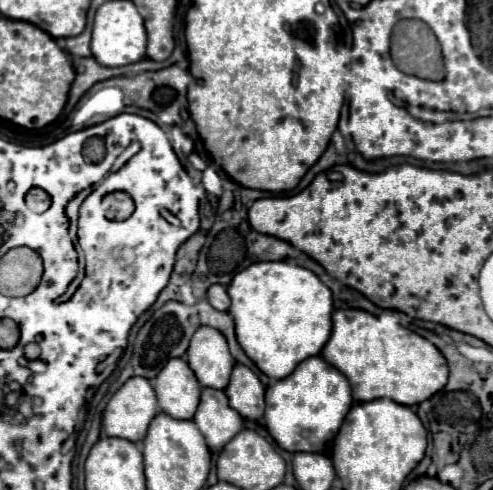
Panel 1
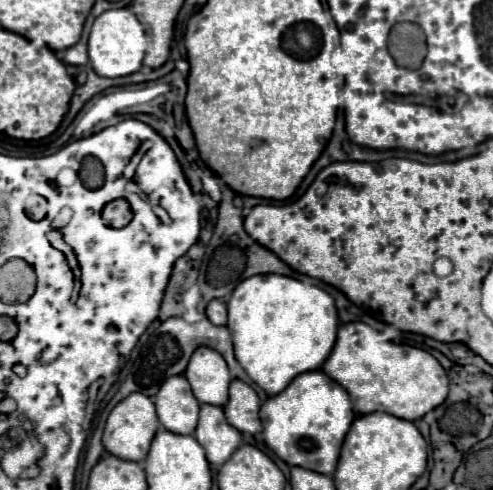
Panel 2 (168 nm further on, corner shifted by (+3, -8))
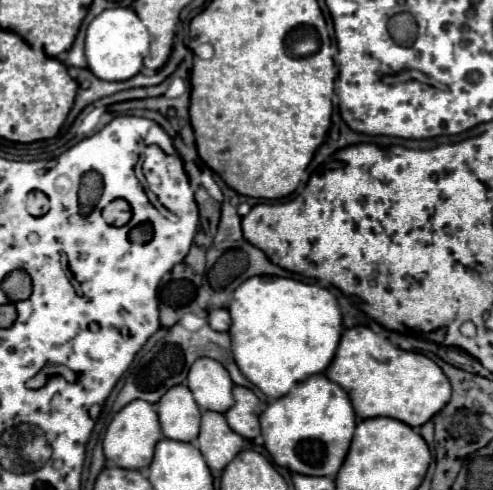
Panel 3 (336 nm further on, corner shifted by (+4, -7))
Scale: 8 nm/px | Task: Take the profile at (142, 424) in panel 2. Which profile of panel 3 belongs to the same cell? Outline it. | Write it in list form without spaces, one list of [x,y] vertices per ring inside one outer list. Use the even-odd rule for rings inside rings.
[[[136,399],[132,403],[128,403],[126,407],[122,407],[114,419],[110,421],[106,435],[104,435],[104,455],[110,463],[114,463],[116,467],[124,467],[124,469],[142,469],[148,467],[148,463],[152,461],[154,455],[154,445],[162,439],[162,431],[160,431],[160,423],[158,423],[158,415],[152,407],[152,403],[144,403],[142,399]]]

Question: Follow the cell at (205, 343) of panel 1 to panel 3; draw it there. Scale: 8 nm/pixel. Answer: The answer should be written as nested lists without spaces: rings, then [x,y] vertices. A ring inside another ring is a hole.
[[[196,359],[196,363],[190,367],[186,381],[200,409],[224,413],[228,411],[228,407],[232,407],[234,383],[224,365],[218,363],[216,359]]]

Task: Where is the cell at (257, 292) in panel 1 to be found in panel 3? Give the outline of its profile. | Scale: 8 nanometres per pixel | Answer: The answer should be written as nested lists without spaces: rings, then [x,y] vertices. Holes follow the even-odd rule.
[[[264,275],[264,277],[246,279],[234,291],[234,299],[228,305],[228,311],[232,317],[232,325],[228,333],[232,337],[232,353],[236,365],[264,395],[272,399],[286,395],[294,383],[310,375],[322,373],[332,361],[332,355],[338,347],[340,335],[344,330],[337,299],[334,299],[334,295],[328,289],[317,283],[302,283],[286,277]]]

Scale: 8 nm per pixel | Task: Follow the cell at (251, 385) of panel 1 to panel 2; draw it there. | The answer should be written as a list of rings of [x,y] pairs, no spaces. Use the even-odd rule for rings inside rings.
[[[233,380],[229,388],[229,402],[225,404],[225,416],[233,428],[237,428],[243,434],[257,434],[261,432],[261,422],[259,422],[259,396],[257,392],[241,382]]]

